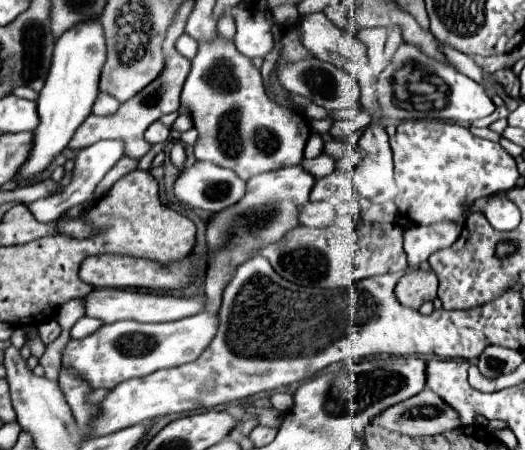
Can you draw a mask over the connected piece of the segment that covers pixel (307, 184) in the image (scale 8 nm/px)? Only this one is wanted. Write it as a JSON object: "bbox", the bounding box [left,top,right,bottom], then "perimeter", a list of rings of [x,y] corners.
{"bbox":[205,164,317,298],"perimeter":[[[301,164],[263,172],[247,180],[247,194],[241,204],[213,214],[213,220],[207,224],[207,246],[215,252],[215,256],[207,270],[205,294],[221,298],[225,284],[231,280],[239,264],[249,260],[251,254],[259,248],[271,244],[273,240],[281,240],[285,232],[299,226],[297,208],[309,200],[309,192],[315,186],[315,180],[317,178]]]}

